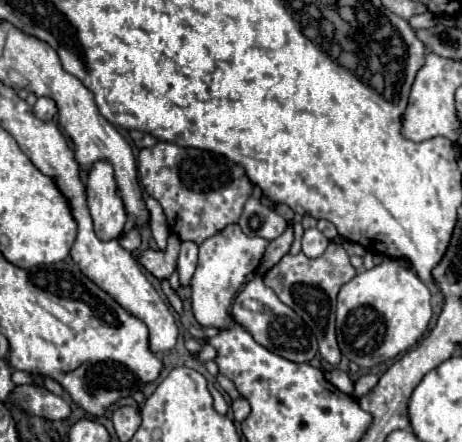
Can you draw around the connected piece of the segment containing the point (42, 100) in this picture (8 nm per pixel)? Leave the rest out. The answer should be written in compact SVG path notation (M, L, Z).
M39 97L37 103L33 105L33 113L43 119L43 121L51 121L55 115L57 115L57 105L53 99L49 97Z

